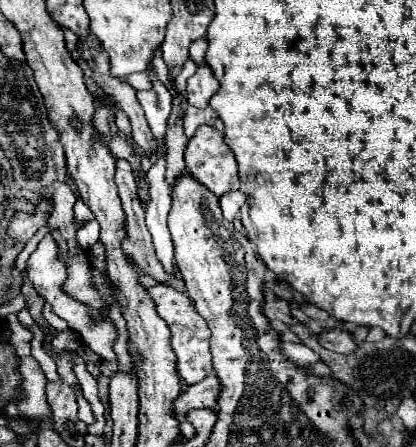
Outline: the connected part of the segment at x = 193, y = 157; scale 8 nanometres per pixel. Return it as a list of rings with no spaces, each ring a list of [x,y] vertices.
[[[203,125],[195,131],[195,135],[189,139],[187,149],[185,149],[185,165],[189,169],[189,173],[199,179],[199,183],[203,183],[209,191],[213,191],[217,197],[227,193],[227,191],[235,191],[239,189],[239,179],[237,179],[237,163],[235,163],[235,155],[231,151],[231,147],[225,143],[225,135],[221,131],[217,131],[215,127]]]

